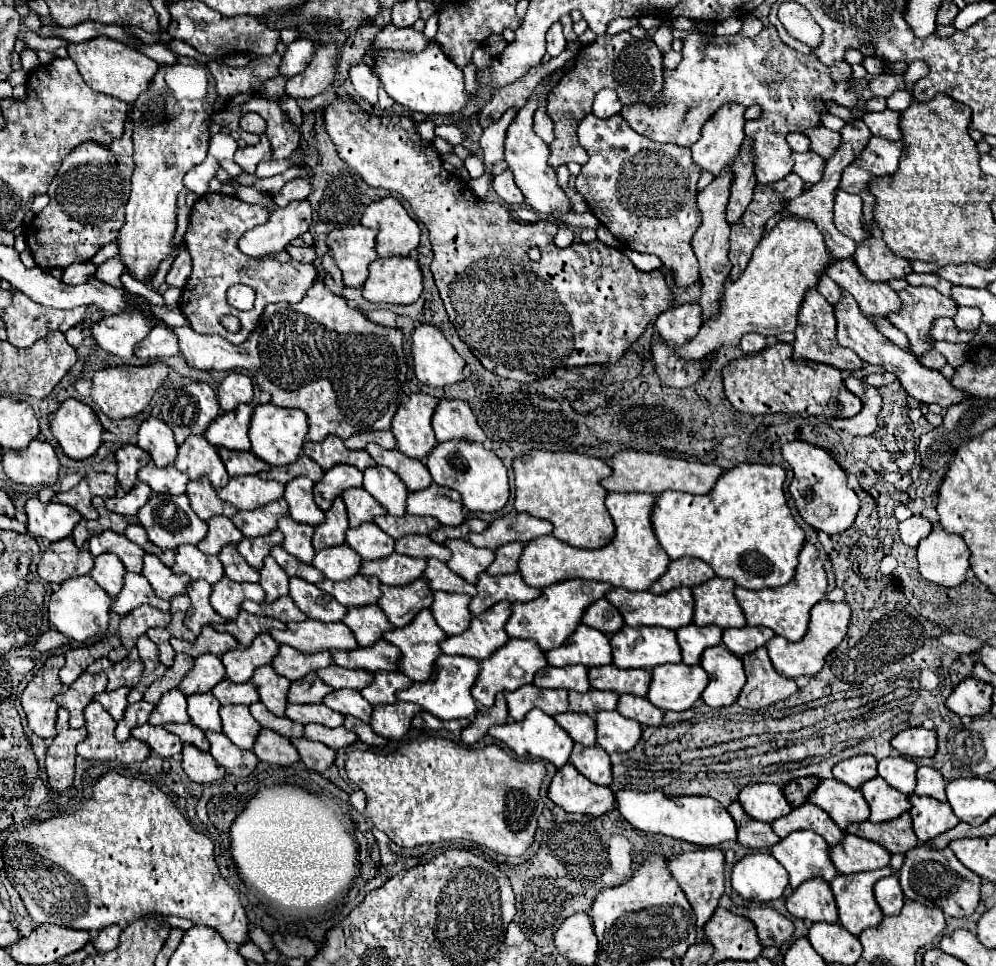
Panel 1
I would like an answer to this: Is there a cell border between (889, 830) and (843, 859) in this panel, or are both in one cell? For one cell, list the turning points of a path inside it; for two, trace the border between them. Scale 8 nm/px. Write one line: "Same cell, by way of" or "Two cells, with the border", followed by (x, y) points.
Two cells, with the border (845, 833), (851, 833), (856, 835), (856, 837), (863, 837), (864, 839), (880, 843), (891, 854)

